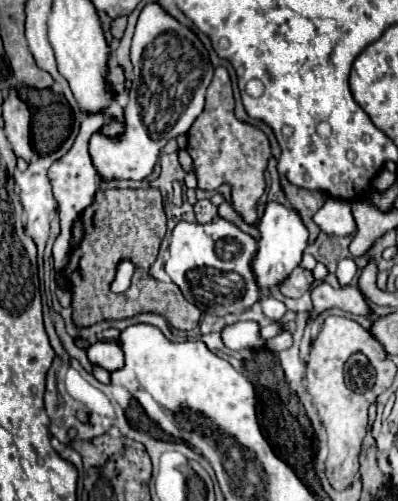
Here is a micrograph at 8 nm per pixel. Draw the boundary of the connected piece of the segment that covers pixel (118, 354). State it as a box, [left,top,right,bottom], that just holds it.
[88,341,124,371]

